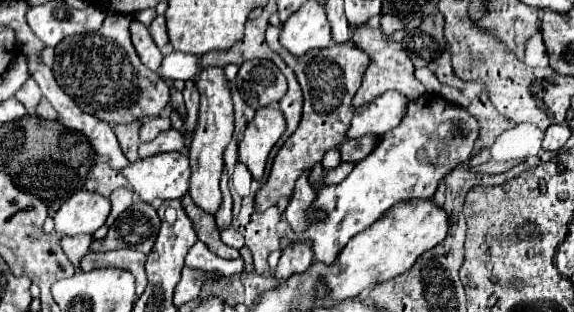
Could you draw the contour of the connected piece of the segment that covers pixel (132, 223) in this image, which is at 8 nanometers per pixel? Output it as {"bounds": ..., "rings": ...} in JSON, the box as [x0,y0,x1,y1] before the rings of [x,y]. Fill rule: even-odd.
{"bounds":[90,201,160,253],"rings":[[[134,201],[126,211],[118,215],[114,225],[108,229],[108,235],[100,241],[94,241],[90,251],[112,251],[112,249],[136,249],[150,253],[158,235],[160,219],[156,209],[150,203]]]}

